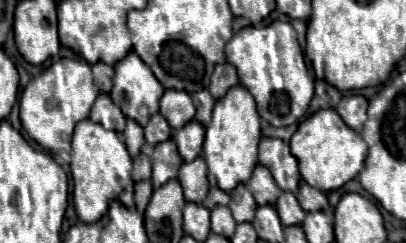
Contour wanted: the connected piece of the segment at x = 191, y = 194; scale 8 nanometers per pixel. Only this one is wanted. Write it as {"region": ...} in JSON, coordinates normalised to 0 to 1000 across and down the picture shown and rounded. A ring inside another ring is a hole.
{"region":[[[495,642],[475,667],[451,667],[436,741],[451,765],[451,798],[456,798],[461,831],[495,840],[505,823],[515,749],[510,749],[510,683]]]}

